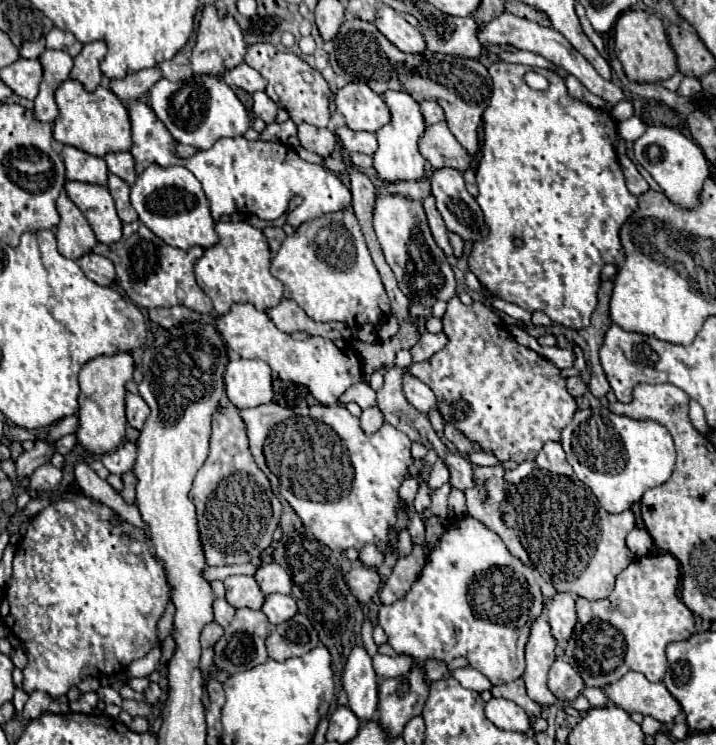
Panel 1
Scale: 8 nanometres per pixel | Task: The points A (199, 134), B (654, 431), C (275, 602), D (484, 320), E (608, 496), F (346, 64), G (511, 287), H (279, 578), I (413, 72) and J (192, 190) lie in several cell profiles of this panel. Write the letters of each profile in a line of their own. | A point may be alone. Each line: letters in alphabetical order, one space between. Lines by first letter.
A
B E
C
D
F I
G
H
J

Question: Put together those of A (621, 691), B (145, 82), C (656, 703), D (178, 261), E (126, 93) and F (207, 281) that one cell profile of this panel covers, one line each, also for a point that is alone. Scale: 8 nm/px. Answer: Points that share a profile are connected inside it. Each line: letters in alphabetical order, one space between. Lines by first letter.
A C
B E
D
F

